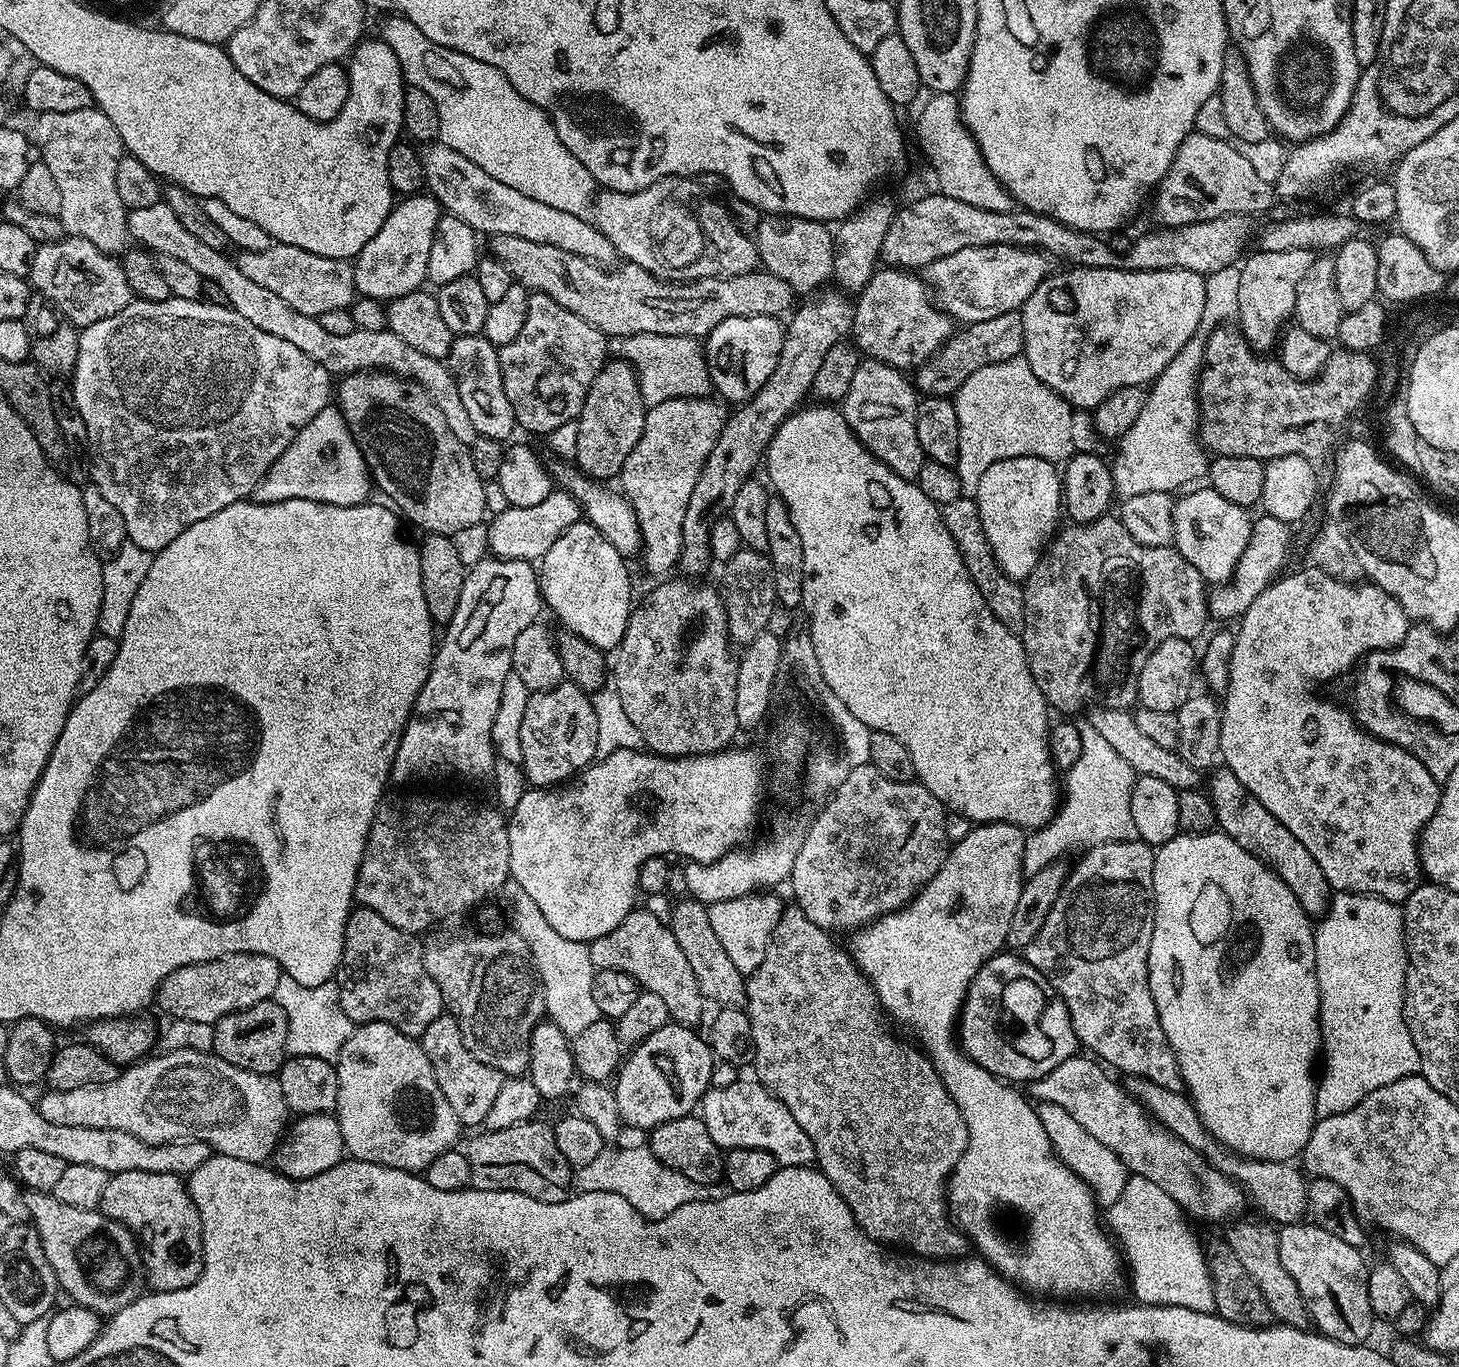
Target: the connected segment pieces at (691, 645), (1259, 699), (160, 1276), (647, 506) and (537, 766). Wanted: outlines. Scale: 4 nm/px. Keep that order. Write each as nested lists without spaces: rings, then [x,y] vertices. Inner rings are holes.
[[[679,578],[680,580],[668,580],[665,584],[660,584],[657,588],[652,588],[648,593],[644,596],[644,601],[637,603],[635,607],[632,609],[632,613],[630,614],[630,618],[628,619],[628,625],[626,626],[626,634],[622,634],[622,642],[618,642],[618,646],[614,649],[611,649],[610,655],[606,660],[606,668],[610,673],[610,680],[612,676],[612,681],[610,681],[611,687],[615,689],[618,698],[622,700],[623,709],[626,710],[627,717],[630,718],[631,722],[634,722],[635,729],[639,731],[641,734],[641,738],[643,740],[643,747],[647,749],[647,751],[654,752],[658,756],[705,756],[706,754],[710,754],[711,752],[722,752],[725,751],[733,743],[732,740],[735,738],[736,734],[738,734],[738,727],[736,725],[735,720],[735,708],[734,708],[734,700],[735,700],[735,678],[736,678],[736,670],[737,670],[737,657],[733,654],[734,651],[733,645],[730,643],[728,638],[728,623],[726,622],[726,610],[724,609],[724,604],[720,601],[719,591],[715,587],[712,588],[708,584],[700,584],[704,582],[697,582],[692,578]]]
[[[1311,566],[1290,572],[1273,580],[1266,590],[1262,590],[1262,594],[1258,594],[1258,598],[1250,602],[1250,606],[1238,621],[1240,629],[1235,629],[1228,663],[1228,686],[1222,693],[1219,759],[1223,767],[1230,769],[1234,778],[1238,778],[1238,782],[1242,782],[1242,786],[1246,786],[1246,790],[1250,790],[1250,794],[1254,794],[1254,798],[1258,798],[1258,802],[1262,802],[1262,806],[1270,810],[1270,814],[1274,814],[1274,818],[1278,818],[1278,822],[1282,822],[1282,826],[1286,826],[1286,830],[1290,830],[1290,834],[1294,834],[1294,838],[1298,838],[1298,842],[1302,842],[1302,846],[1310,850],[1314,862],[1318,862],[1318,866],[1322,866],[1322,874],[1326,874],[1329,889],[1377,896],[1400,904],[1422,883],[1420,831],[1424,829],[1426,822],[1430,822],[1430,818],[1434,818],[1434,810],[1438,810],[1441,781],[1435,780],[1430,770],[1426,770],[1426,766],[1422,766],[1422,762],[1418,762],[1418,758],[1414,758],[1414,754],[1410,754],[1405,748],[1379,740],[1365,732],[1357,725],[1347,707],[1339,708],[1328,700],[1319,700],[1312,691],[1315,690],[1316,684],[1324,684],[1343,672],[1351,673],[1369,652],[1386,652],[1389,648],[1399,646],[1406,638],[1410,621],[1400,603],[1376,584],[1330,578],[1330,574]]]
[[[130,1170],[109,1175],[100,1199],[99,1211],[125,1224],[136,1237],[144,1258],[146,1284],[157,1292],[177,1292],[200,1280],[204,1269],[204,1235],[200,1215],[194,1206],[185,1181],[174,1174],[150,1174],[146,1170]]]
[[[695,396],[651,405],[645,413],[642,438],[622,466],[618,488],[632,503],[644,543],[642,561],[652,572],[668,572],[680,563],[682,518],[690,506],[690,493],[728,417],[725,405],[720,404]]]
[[[561,682],[545,692],[533,692],[522,717],[522,758],[525,781],[533,789],[563,784],[597,759],[597,719],[592,697],[577,684]]]

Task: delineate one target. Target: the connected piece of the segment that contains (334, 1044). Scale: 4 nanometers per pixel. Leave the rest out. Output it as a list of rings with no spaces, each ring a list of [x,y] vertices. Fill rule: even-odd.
[[[280,975],[276,995],[276,1004],[286,1010],[288,1033],[286,1034],[286,1053],[288,1056],[309,1056],[335,1061],[342,1046],[354,1031],[352,1020],[340,1005],[340,989],[335,979],[322,982],[322,986],[301,986],[294,978]]]

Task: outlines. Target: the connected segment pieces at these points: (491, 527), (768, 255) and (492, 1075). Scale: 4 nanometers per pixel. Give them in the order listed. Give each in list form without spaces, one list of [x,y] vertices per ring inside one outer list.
[[[553,490],[538,506],[509,506],[505,512],[491,517],[488,524],[488,551],[501,560],[539,561],[558,542],[558,538],[570,526],[581,523],[582,509],[580,501],[568,492]]]
[[[765,215],[756,225],[754,243],[756,255],[763,271],[782,278],[791,286],[793,293],[812,294],[823,289],[826,282],[833,279],[832,267],[833,233],[827,223],[818,220],[807,220],[797,216]]]
[[[441,1014],[434,1018],[434,1022],[426,1026],[418,1039],[426,1058],[430,1058],[430,1070],[434,1070],[438,1090],[442,1090],[442,1095],[446,1097],[446,1102],[450,1102],[454,1114],[458,1114],[460,1125],[483,1125],[486,1114],[506,1078],[504,1073],[494,1070],[494,1066],[486,1066],[486,1062],[478,1062],[478,1058],[474,1058],[474,1054],[466,1050],[462,1042],[462,1030],[451,1014]]]

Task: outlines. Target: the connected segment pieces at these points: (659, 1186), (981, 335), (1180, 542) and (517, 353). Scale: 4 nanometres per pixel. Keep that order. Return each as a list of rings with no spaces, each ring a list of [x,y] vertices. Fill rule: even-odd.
[[[616,1146],[605,1147],[604,1151],[598,1154],[598,1158],[594,1158],[594,1162],[590,1162],[586,1166],[575,1169],[574,1188],[577,1193],[609,1192],[610,1194],[622,1194],[622,1198],[626,1198],[626,1202],[630,1202],[630,1206],[634,1206],[634,1210],[638,1210],[638,1214],[642,1214],[647,1220],[661,1220],[662,1218],[666,1218],[666,1214],[678,1210],[678,1206],[686,1206],[690,1202],[701,1199],[701,1184],[694,1182],[690,1178],[686,1178],[678,1170],[666,1166],[653,1154],[651,1147],[612,1147]]]
[[[1020,312],[998,314],[998,318],[986,318],[986,322],[974,322],[961,327],[942,347],[921,364],[914,372],[914,387],[917,393],[924,396],[955,397],[960,384],[974,370],[998,362],[1013,360],[1024,351],[1024,318]],[[961,331],[961,332],[960,332]]]
[[[1207,486],[1200,487],[1185,491],[1181,495],[1185,496],[1173,503],[1172,539],[1176,551],[1182,554],[1182,558],[1186,558],[1186,562],[1190,562],[1190,566],[1194,566],[1194,570],[1198,570],[1209,585],[1219,586],[1236,575],[1238,558],[1242,558],[1246,542],[1250,542],[1252,520],[1245,509],[1226,502],[1222,494]]]
[[[531,293],[526,323],[518,338],[499,349],[502,386],[506,386],[506,398],[510,398],[517,425],[528,432],[549,434],[563,423],[575,421],[594,378],[606,363],[608,344],[609,337],[590,326],[590,322],[582,322],[578,314],[558,306],[554,298]]]

